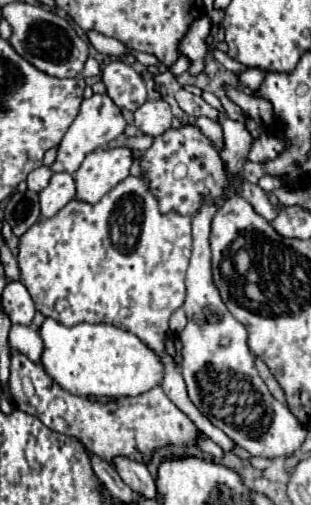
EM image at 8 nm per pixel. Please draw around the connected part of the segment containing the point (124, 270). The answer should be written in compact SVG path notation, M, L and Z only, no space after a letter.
M127 176L109 194L105 194L97 204L87 204L81 200L71 200L59 214L49 220L39 220L23 236L19 246L19 270L21 282L29 290L35 308L57 320L63 326L75 326L81 322L89 324L113 324L117 328L129 330L143 344L147 344L163 364L161 388L169 400L183 410L195 426L207 434L225 452L233 452L235 442L213 426L189 400L185 380L181 376L181 366L165 352L165 342L173 338L169 330L169 316L185 300L185 272L191 258L191 218L175 212L161 214L157 208L157 198L151 196L143 178Z

